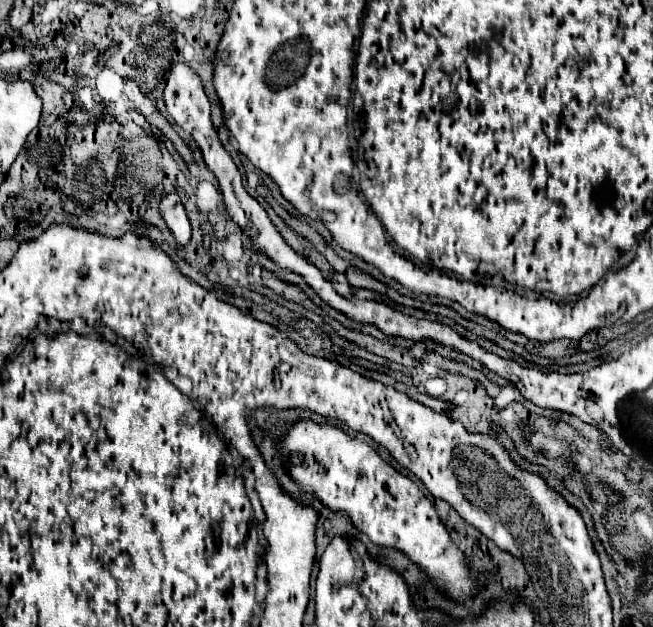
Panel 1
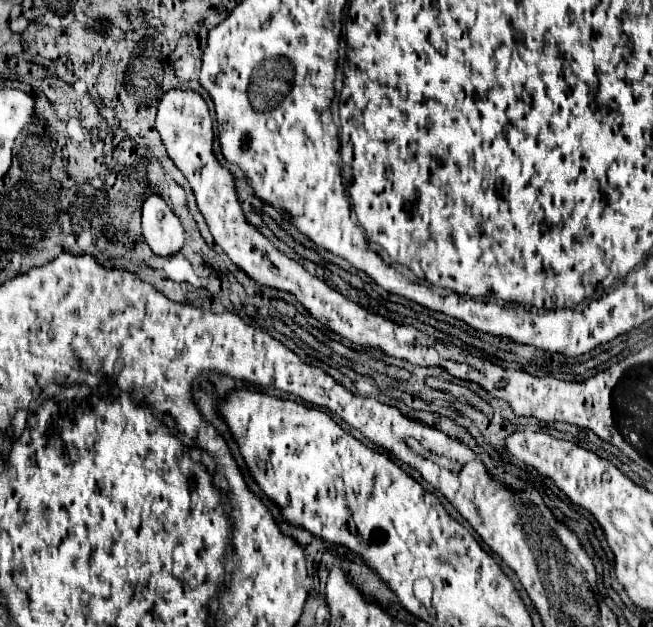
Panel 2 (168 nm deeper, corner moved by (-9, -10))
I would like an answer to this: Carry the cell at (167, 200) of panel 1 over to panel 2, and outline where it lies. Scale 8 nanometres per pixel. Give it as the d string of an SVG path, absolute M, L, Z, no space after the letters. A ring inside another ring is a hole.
M153 194L143 204L143 236L157 256L173 256L185 246L185 230L167 202Z

